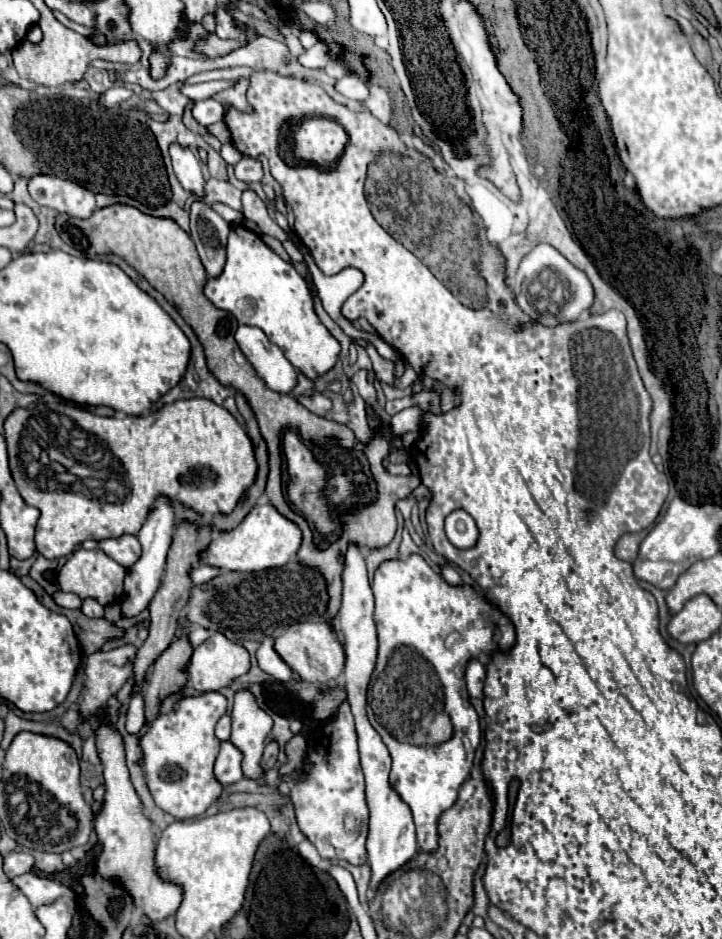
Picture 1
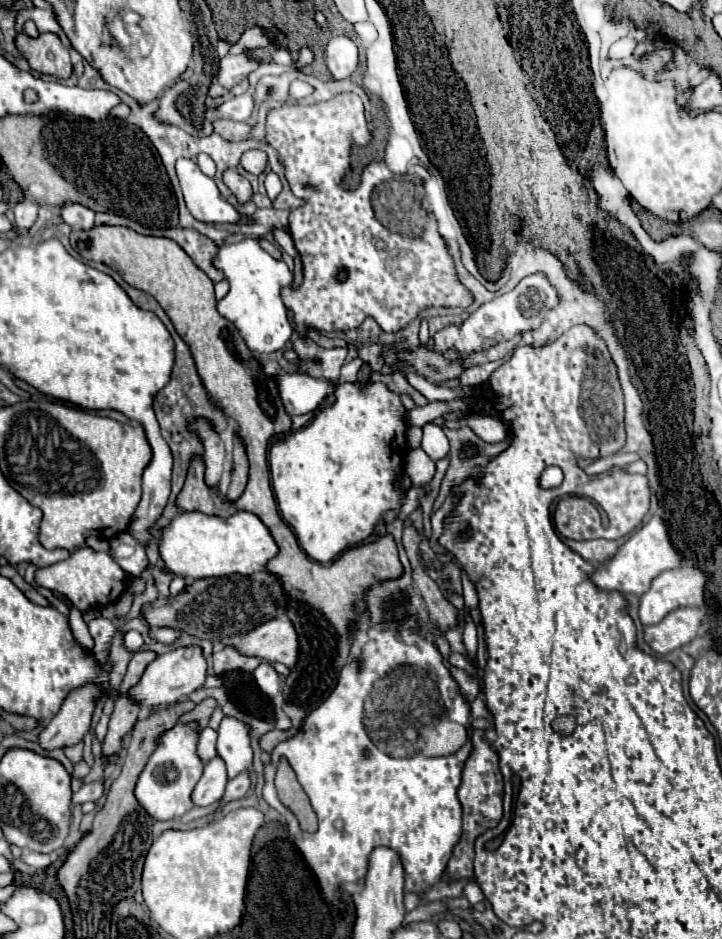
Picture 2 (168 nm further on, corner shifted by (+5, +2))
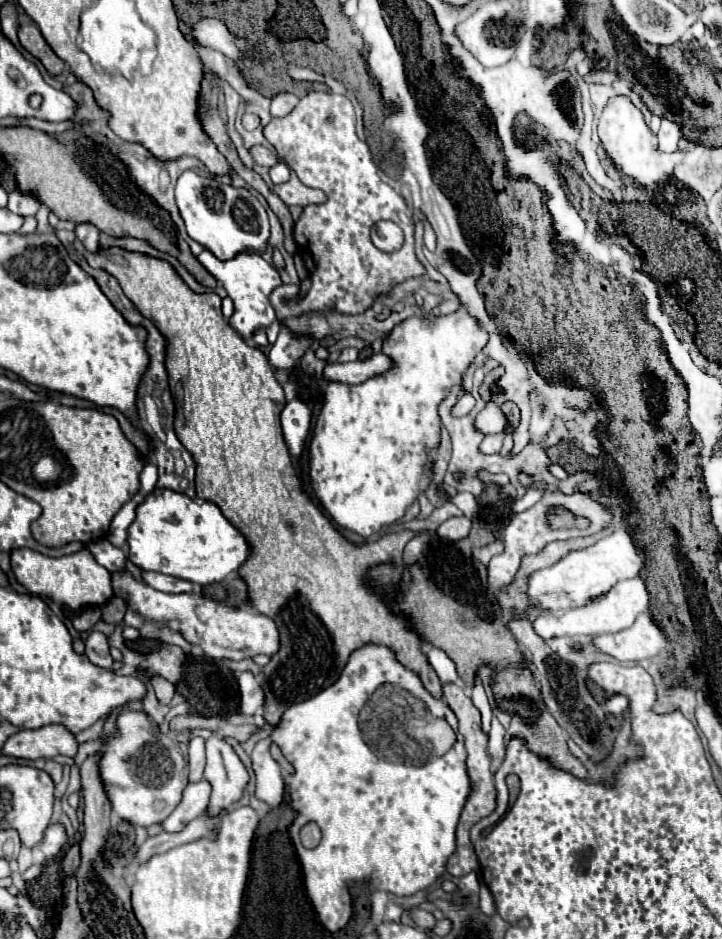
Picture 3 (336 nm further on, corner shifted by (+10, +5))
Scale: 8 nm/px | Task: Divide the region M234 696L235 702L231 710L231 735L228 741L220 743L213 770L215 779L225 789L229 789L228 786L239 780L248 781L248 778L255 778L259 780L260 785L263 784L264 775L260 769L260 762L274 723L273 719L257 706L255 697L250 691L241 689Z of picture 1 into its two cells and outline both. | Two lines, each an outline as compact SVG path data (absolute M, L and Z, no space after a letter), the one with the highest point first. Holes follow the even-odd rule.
M241 689L234 694L231 710L231 735L229 742L241 752L241 769L245 780L255 778L263 784L260 769L261 757L273 729L273 719L257 706L250 691Z
M231 742L220 743L219 753L215 759L213 775L215 775L215 779L225 789L229 789L228 786L239 782L239 780L245 780L241 769L242 759L243 755L241 755L241 752Z

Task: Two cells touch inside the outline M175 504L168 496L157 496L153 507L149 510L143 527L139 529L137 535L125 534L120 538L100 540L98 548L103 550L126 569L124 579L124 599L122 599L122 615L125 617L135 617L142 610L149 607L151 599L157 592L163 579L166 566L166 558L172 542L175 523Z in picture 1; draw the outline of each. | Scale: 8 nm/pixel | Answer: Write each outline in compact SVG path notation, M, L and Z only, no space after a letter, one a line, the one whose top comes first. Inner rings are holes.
M157 496L153 507L149 510L147 518L143 523L143 527L139 529L136 537L142 547L141 558L126 569L126 577L124 579L124 599L122 599L122 615L125 617L135 617L142 610L149 607L151 599L157 592L163 579L166 566L166 558L172 542L175 523L175 504L171 502L168 496Z
M125 534L120 538L100 540L98 543L100 550L125 569L133 566L141 558L142 547L136 535Z

